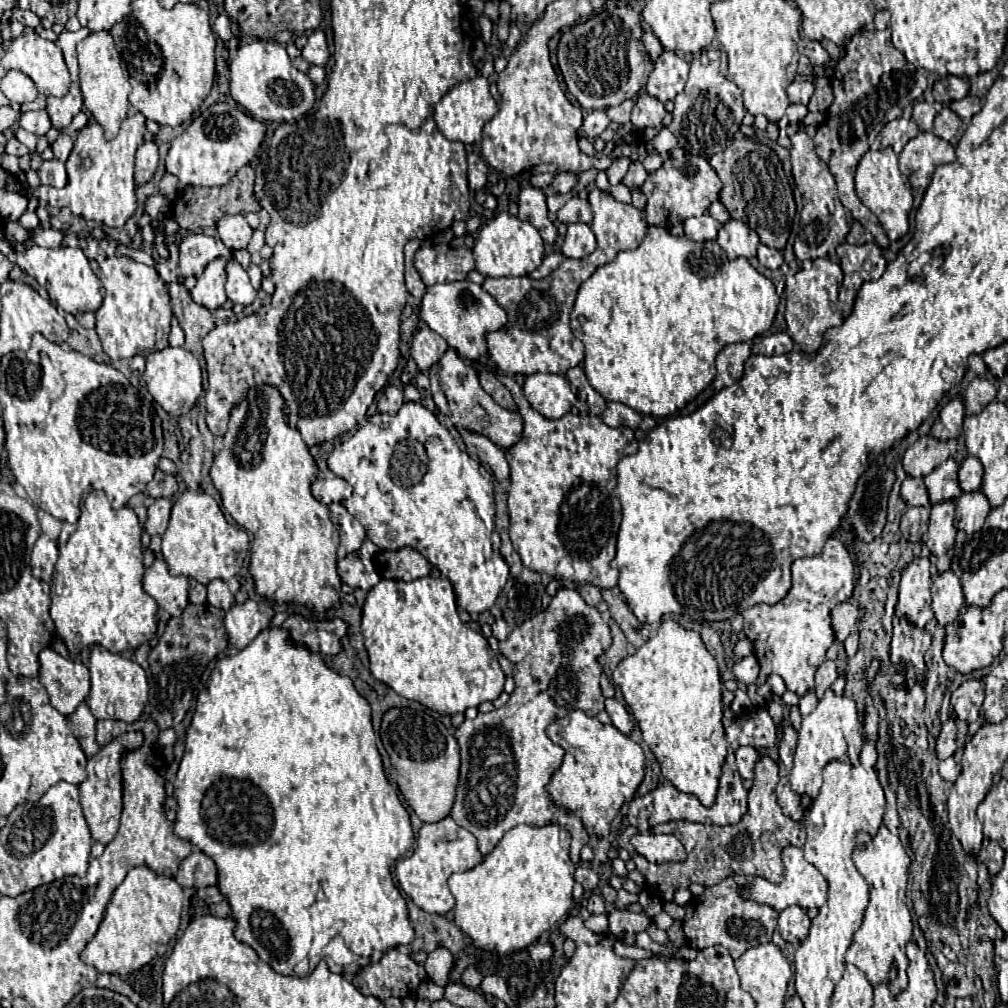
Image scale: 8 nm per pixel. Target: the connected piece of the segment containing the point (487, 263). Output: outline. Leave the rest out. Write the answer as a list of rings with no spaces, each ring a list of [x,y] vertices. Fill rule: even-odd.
[[[502,211],[492,221],[488,221],[478,229],[476,245],[472,251],[476,259],[476,271],[480,275],[518,277],[518,275],[530,275],[534,269],[540,267],[544,257],[544,243],[540,233],[528,221],[520,221],[518,217],[508,215],[508,211]]]

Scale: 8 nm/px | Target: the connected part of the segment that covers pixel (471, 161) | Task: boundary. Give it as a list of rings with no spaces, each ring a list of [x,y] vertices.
[[[468,151],[468,183],[470,183],[470,189],[482,189],[486,183],[486,175],[488,175],[488,167],[482,161],[482,157],[476,155],[474,151]]]

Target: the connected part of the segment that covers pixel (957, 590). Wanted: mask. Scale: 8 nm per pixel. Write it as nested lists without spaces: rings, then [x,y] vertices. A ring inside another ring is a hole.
[[[948,569],[934,577],[932,581],[932,609],[938,623],[948,625],[964,609],[964,593],[960,577]]]

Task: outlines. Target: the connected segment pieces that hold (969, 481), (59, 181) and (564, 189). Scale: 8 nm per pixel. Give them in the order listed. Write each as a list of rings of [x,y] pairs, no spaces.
[[[968,455],[962,461],[960,471],[958,471],[958,483],[960,483],[962,491],[978,491],[982,485],[982,475],[984,475],[982,463],[976,457]]]
[[[50,159],[44,161],[42,167],[38,169],[38,177],[42,181],[42,185],[52,185],[52,187],[64,187],[66,185],[66,169],[64,163],[58,159]]]
[[[556,173],[552,189],[556,193],[568,193],[576,187],[576,183],[578,183],[578,175],[574,175],[574,173]]]

